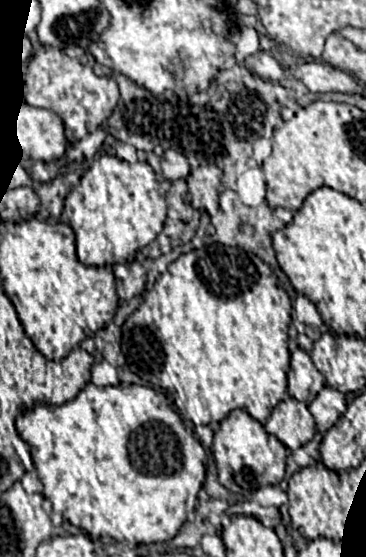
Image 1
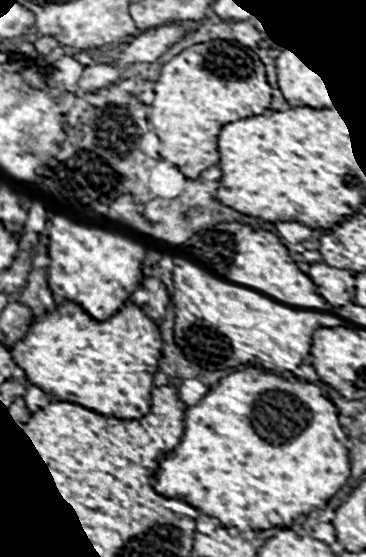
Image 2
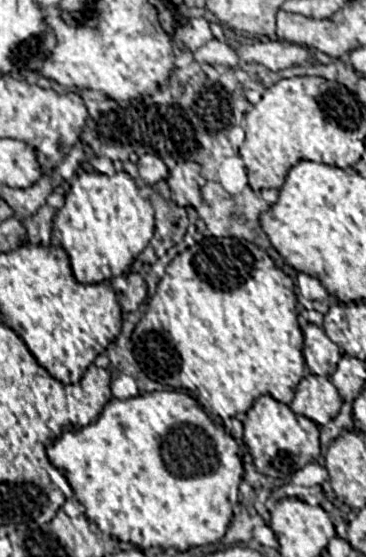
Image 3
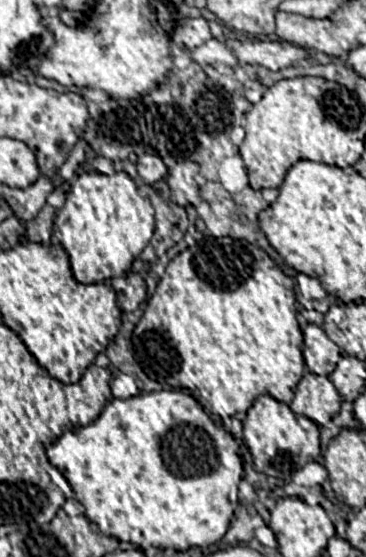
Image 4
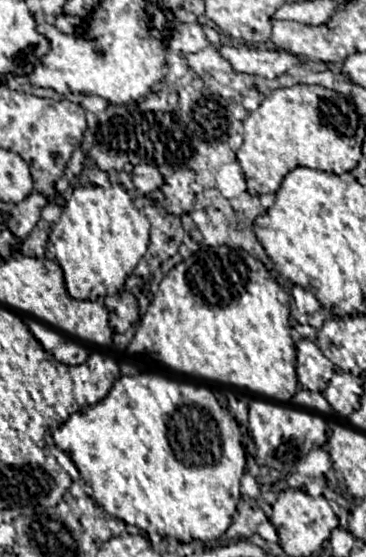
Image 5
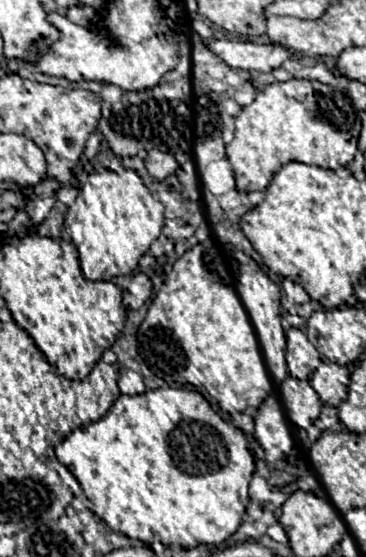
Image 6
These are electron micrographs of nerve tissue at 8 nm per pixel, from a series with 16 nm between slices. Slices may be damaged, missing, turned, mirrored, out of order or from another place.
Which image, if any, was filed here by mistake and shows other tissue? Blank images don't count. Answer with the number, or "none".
none

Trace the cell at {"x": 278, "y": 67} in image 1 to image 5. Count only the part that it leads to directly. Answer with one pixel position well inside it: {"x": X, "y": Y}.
{"x": 206, "y": 61}

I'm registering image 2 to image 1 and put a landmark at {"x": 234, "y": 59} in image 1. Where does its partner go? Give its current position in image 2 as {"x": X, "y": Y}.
{"x": 70, "y": 93}

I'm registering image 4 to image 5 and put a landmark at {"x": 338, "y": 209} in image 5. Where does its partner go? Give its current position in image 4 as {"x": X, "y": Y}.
{"x": 341, "y": 202}

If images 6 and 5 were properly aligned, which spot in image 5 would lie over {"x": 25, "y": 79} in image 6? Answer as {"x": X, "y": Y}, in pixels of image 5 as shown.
{"x": 13, "y": 90}

